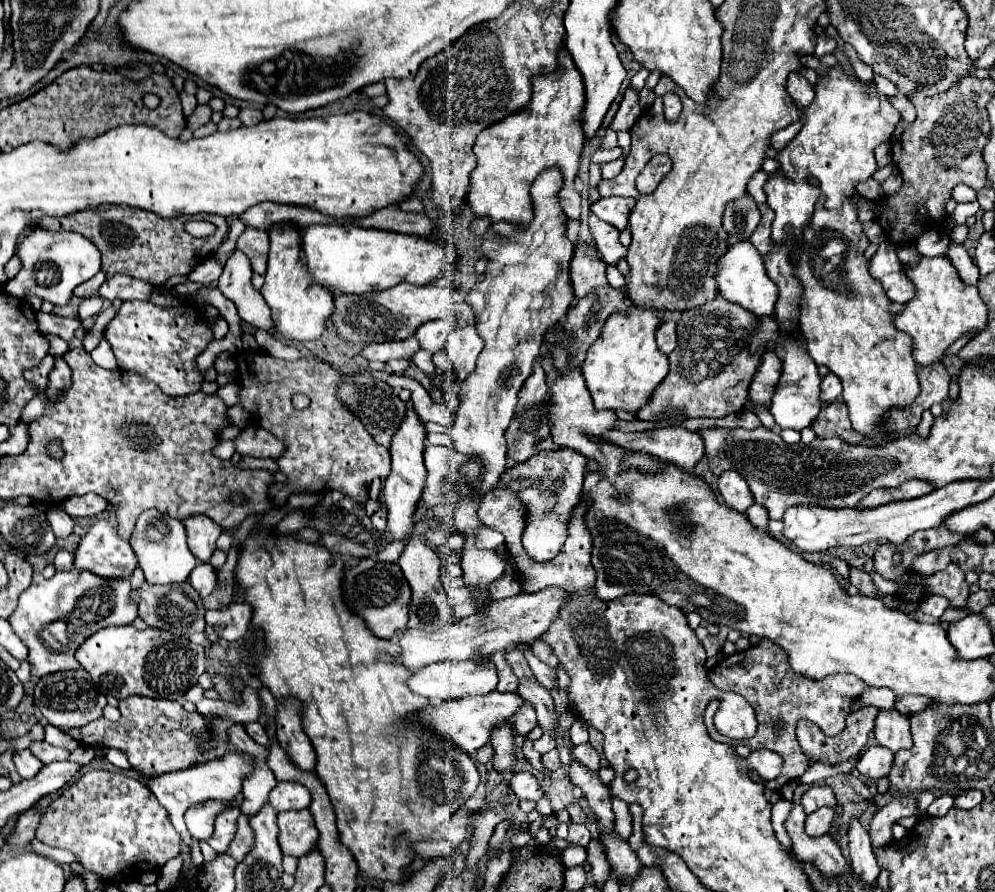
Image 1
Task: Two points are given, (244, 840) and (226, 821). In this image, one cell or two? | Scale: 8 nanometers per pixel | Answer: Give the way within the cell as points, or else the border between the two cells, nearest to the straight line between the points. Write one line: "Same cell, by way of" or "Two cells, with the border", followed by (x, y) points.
Two cells, with the border (225, 853), (226, 849), (228, 849), (230, 843), (234, 840), (235, 834), (237, 833), (237, 822), (241, 814)

